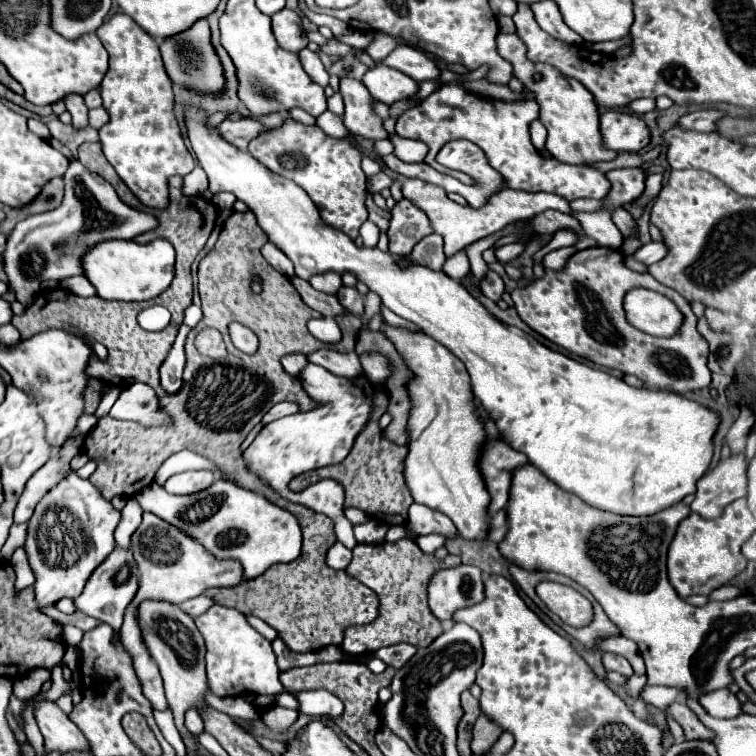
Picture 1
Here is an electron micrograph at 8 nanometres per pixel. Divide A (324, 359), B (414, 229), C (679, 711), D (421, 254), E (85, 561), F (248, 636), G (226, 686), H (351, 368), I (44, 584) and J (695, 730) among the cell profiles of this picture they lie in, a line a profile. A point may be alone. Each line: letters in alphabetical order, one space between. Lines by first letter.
A H
B
C J
D
E I
F G

